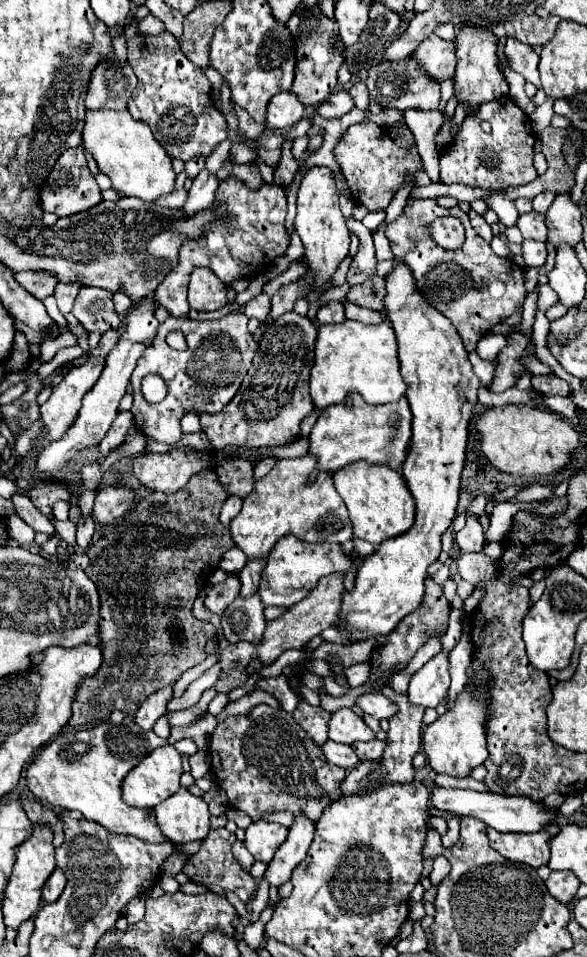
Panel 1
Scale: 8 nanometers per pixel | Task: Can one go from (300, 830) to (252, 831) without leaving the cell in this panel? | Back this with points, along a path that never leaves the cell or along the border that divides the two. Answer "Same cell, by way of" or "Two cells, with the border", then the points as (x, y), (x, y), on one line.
Two cells, with the border (268, 864), (273, 860), (273, 857), (275, 856), (277, 849), (279, 849), (279, 847), (285, 842), (285, 839), (287, 839), (288, 830)

